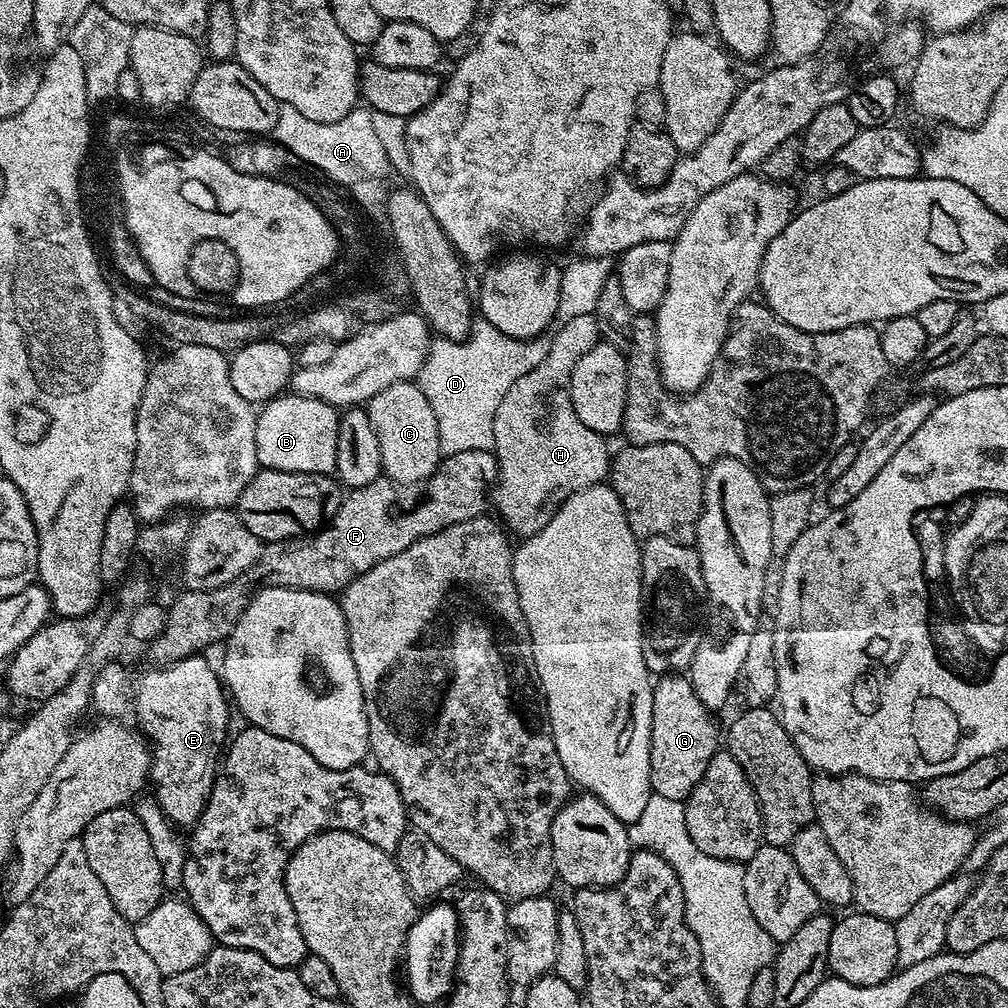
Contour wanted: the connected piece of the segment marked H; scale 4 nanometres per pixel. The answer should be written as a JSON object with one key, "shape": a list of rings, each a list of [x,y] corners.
{"shape":[[[593,315],[579,316],[563,321],[559,327],[556,336],[551,337],[552,345],[546,358],[542,358],[542,362],[538,362],[538,366],[534,366],[530,374],[522,374],[522,378],[518,378],[518,382],[514,382],[510,390],[506,390],[506,398],[498,402],[498,410],[494,414],[494,451],[500,471],[500,478],[494,489],[494,508],[500,511],[499,519],[509,529],[512,527],[520,538],[535,536],[541,532],[550,522],[550,518],[554,518],[556,509],[569,496],[594,488],[607,481],[610,476],[609,441],[590,430],[590,426],[584,425],[578,419],[578,414],[574,414],[568,389],[574,366],[578,366],[578,358],[582,358],[582,354],[594,350],[594,346],[601,343],[596,319]]]}

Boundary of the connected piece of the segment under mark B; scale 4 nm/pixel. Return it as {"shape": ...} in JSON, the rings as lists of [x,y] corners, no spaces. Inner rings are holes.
{"shape":[[[281,394],[275,400],[267,401],[259,409],[256,418],[256,453],[259,467],[273,468],[279,472],[315,472],[317,474],[335,469],[340,417],[341,413],[333,405],[313,396]]]}

